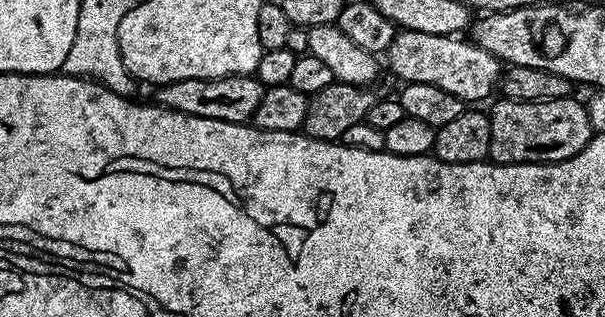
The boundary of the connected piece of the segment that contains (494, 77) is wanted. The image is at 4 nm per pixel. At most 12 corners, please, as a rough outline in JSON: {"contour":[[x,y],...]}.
{"contour":[[397,32],[383,57],[398,82],[466,103],[495,93],[495,55],[457,35]]}

